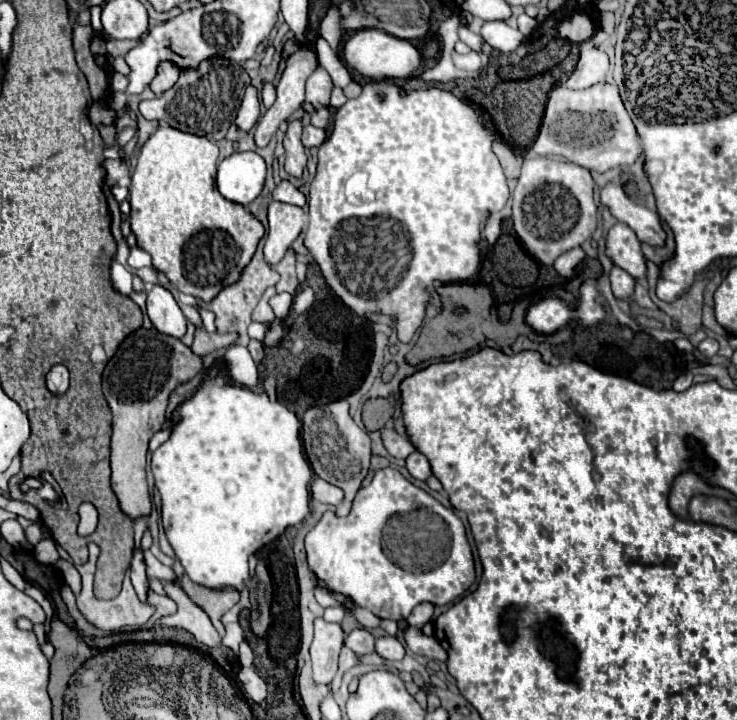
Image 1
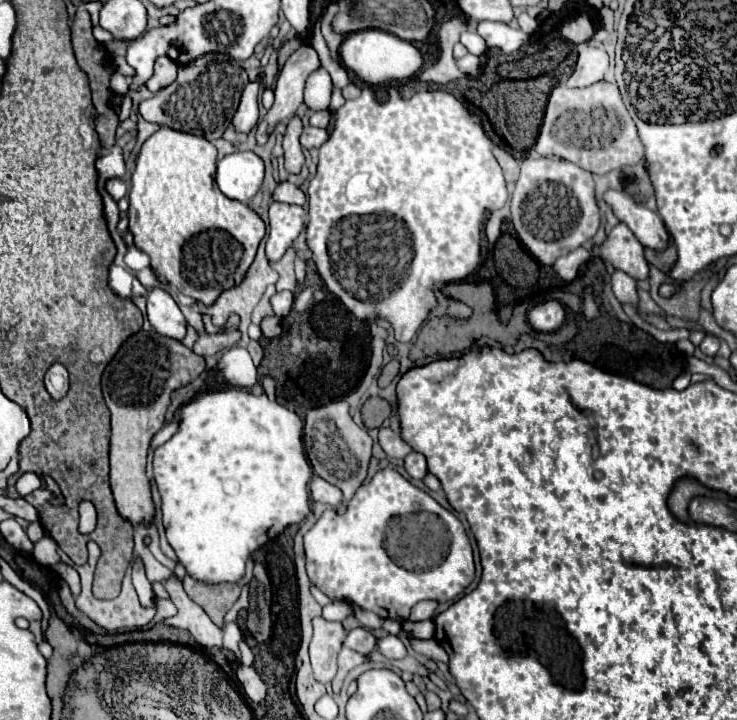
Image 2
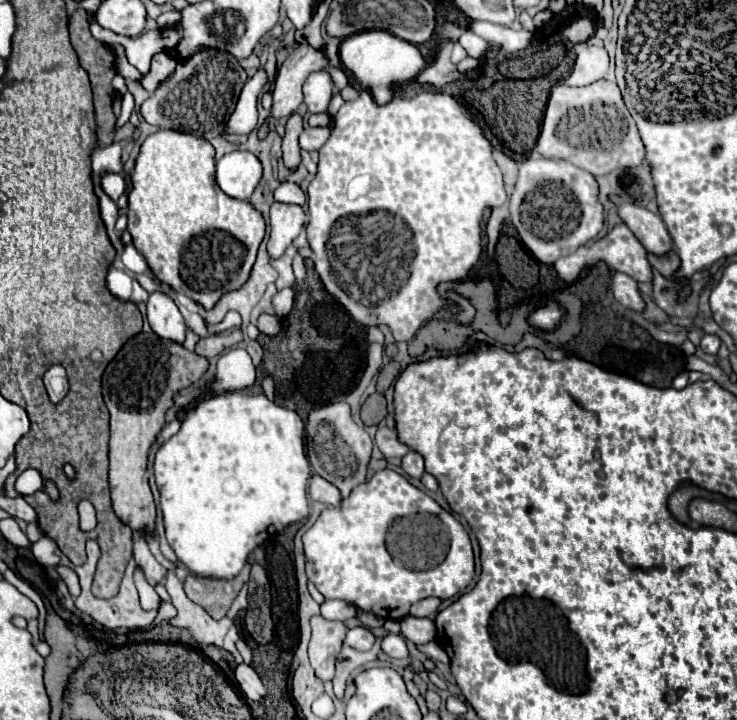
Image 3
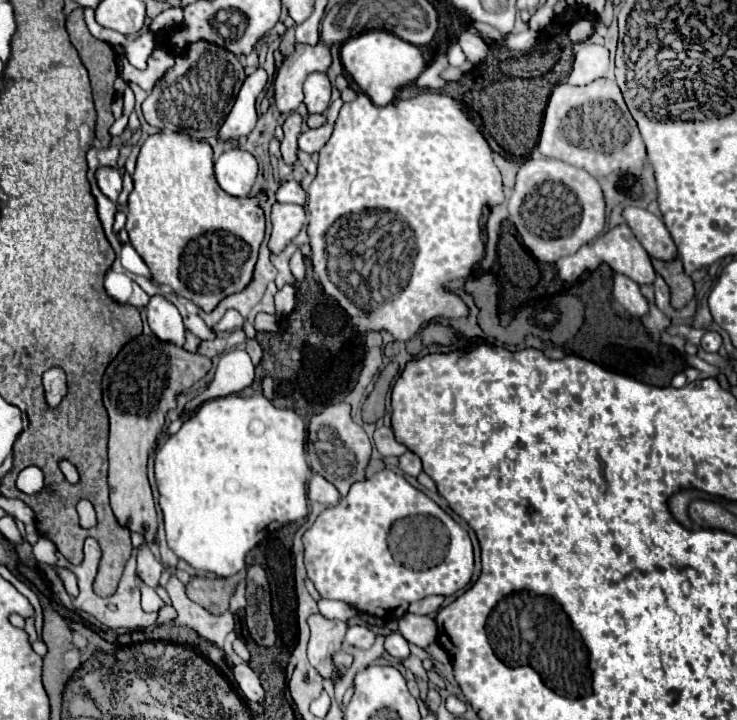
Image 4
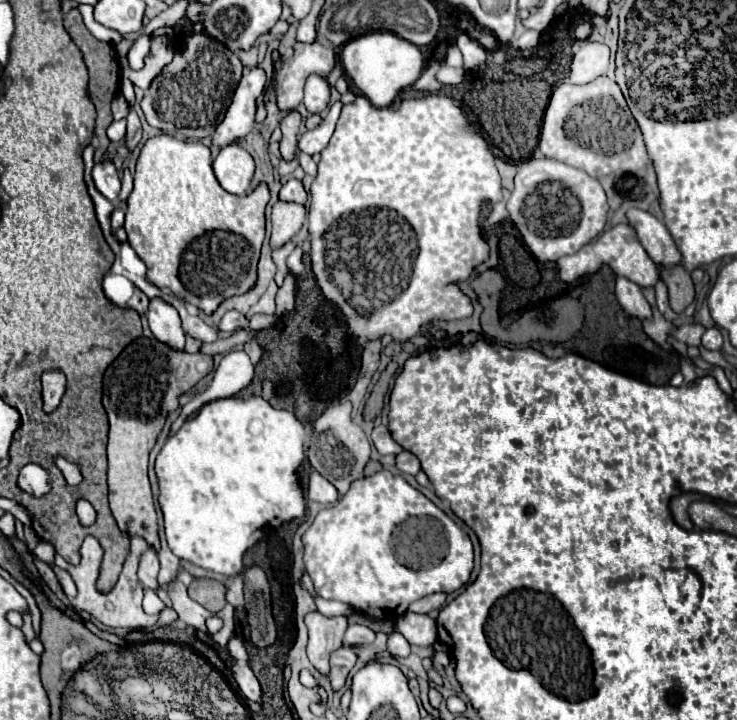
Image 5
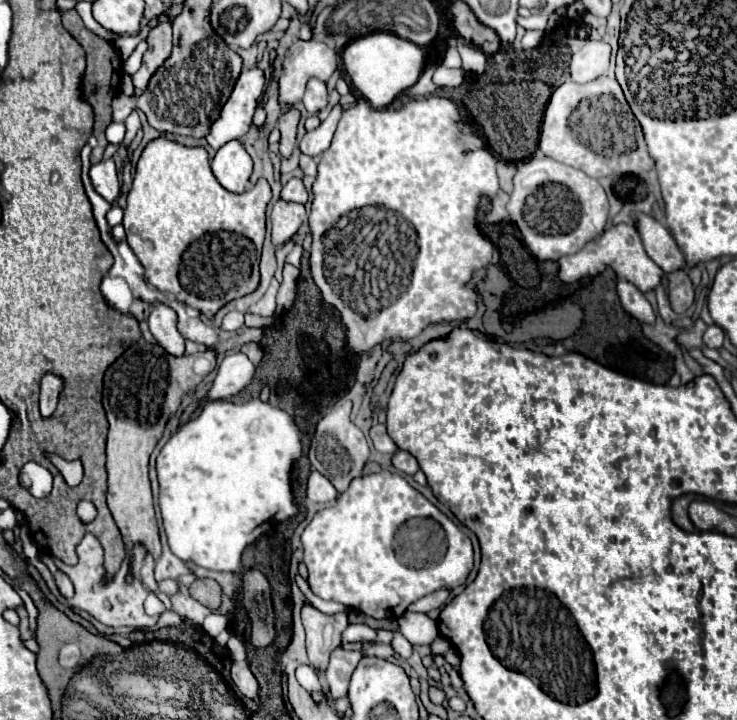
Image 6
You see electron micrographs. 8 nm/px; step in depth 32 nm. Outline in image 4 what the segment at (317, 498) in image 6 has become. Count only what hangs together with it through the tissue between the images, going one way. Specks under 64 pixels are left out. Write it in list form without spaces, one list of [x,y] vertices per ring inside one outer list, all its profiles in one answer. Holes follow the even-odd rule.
[[[312,474],[310,486],[308,486],[308,498],[314,502],[328,504],[328,506],[336,506],[340,502],[340,492],[320,474]]]

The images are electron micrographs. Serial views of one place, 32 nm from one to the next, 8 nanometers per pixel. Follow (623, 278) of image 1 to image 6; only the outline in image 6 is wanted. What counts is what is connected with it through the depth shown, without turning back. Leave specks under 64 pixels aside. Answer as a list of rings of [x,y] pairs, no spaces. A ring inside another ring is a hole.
[[[618,280],[616,292],[618,292],[618,298],[620,298],[622,308],[624,308],[630,316],[638,318],[640,322],[654,324],[656,314],[654,314],[650,302],[644,298],[644,294],[642,294],[634,284],[630,284],[628,280]]]

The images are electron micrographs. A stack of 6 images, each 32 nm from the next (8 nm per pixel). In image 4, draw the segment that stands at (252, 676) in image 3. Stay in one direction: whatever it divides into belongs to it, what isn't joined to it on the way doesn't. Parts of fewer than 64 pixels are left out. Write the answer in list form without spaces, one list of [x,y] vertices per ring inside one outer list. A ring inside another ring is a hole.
[[[242,662],[242,664],[238,664],[238,666],[234,668],[234,678],[236,678],[238,688],[240,688],[240,692],[242,692],[242,696],[244,696],[246,700],[262,702],[262,698],[264,698],[264,688],[262,688],[260,678],[256,676],[256,672],[254,672],[246,662]]]

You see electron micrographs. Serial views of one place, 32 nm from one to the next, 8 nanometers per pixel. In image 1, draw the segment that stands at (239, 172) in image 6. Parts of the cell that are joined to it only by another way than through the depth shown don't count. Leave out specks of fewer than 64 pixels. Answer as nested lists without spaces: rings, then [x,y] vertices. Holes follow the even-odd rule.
[[[236,152],[218,164],[218,190],[236,204],[248,206],[264,188],[266,162],[256,152]]]

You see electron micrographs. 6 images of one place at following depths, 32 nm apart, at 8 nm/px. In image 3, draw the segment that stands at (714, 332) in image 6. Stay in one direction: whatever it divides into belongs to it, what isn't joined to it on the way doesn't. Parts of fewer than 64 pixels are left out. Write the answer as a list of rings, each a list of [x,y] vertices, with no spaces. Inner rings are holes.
[[[704,334],[700,348],[702,348],[706,354],[716,354],[718,348],[720,348],[720,338],[714,336],[714,334]]]

